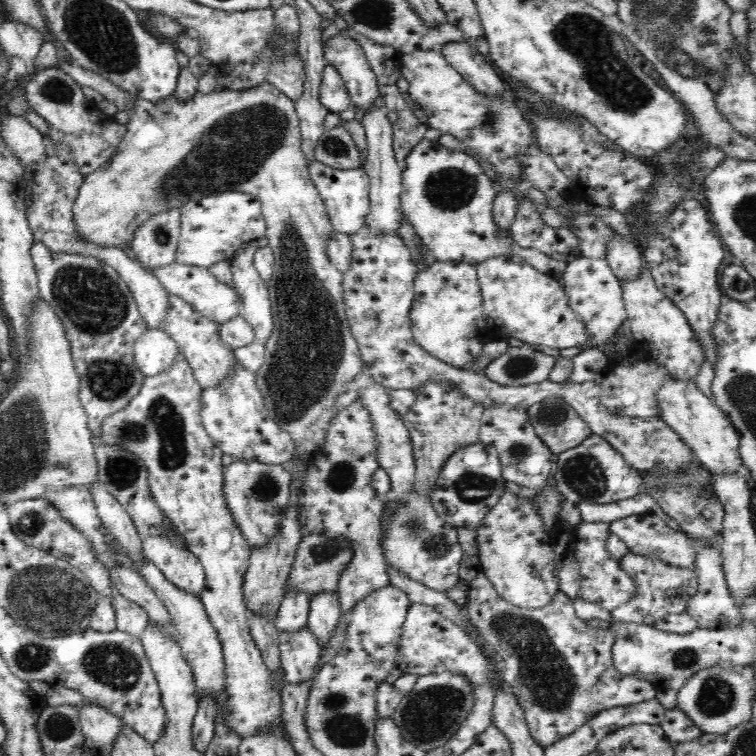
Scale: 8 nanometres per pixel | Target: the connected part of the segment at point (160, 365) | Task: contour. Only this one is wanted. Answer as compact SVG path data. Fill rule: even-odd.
M148 329L134 343L134 362L146 377L166 372L180 353L177 342L160 329Z

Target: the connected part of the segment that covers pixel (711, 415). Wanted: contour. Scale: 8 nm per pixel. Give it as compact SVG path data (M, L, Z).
M672 376L655 392L661 420L693 450L700 464L711 473L737 473L743 465L739 453L740 435L722 409L694 382L694 379L676 379Z

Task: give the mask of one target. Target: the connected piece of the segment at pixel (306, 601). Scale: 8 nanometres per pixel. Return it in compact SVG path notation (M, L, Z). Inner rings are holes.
M286 592L274 624L279 632L302 632L308 626L309 612L310 598L306 592Z

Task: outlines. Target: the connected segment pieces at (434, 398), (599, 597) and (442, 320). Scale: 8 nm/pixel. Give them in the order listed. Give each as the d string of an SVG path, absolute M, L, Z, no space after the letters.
M428 382L416 388L416 393L418 393L418 400L403 416L403 420L410 433L416 463L413 490L420 496L430 498L430 492L434 492L434 484L446 460L459 448L479 441L479 430L485 408L481 404L476 404L451 384Z
M581 521L573 528L568 528L576 538L574 550L570 553L576 558L579 564L580 596L587 602L598 604L605 610L614 611L616 608L632 600L636 593L636 586L631 576L622 570L619 560L610 556L606 549L606 538L610 536L610 524L608 522L584 522Z
M439 262L416 275L414 302L409 314L414 340L432 356L454 368L470 368L482 352L483 324L488 322L477 277L478 265Z

